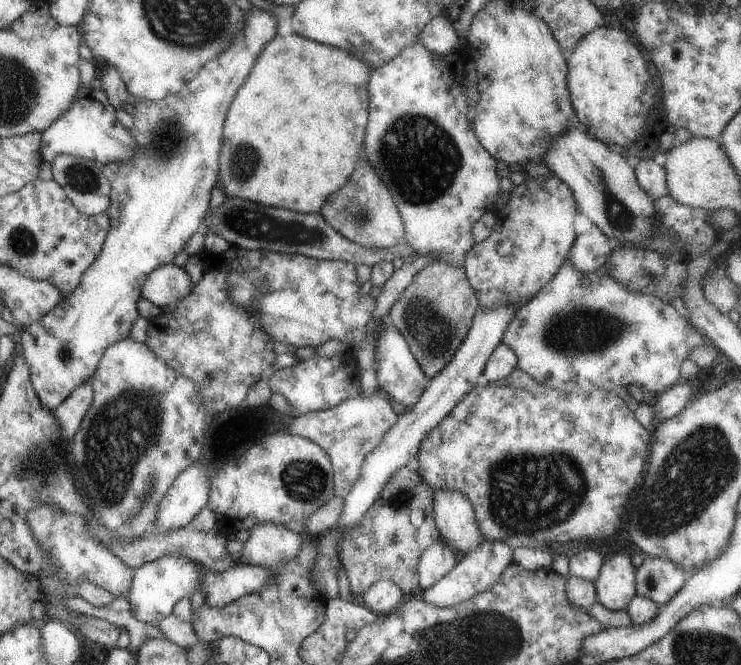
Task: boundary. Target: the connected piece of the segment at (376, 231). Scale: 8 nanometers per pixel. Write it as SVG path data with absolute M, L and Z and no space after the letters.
M360 160L350 180L330 196L320 214L336 232L356 244L382 249L403 242L402 217L391 192L368 160Z

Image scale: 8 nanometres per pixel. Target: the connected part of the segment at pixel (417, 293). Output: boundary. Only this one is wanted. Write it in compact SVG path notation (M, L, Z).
M442 261L422 267L400 293L386 313L386 318L399 330L409 344L410 352L430 381L460 348L473 318L479 310L478 299L470 286L465 268Z

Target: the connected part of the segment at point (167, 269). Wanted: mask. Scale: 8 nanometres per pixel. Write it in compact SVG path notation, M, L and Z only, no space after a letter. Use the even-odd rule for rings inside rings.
M174 263L159 266L148 275L141 296L158 307L170 308L192 292L192 280L184 267Z

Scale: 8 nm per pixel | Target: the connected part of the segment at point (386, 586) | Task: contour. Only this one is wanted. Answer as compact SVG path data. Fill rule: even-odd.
M378 581L357 600L366 605L372 615L387 615L401 603L403 598L406 596L393 582Z

